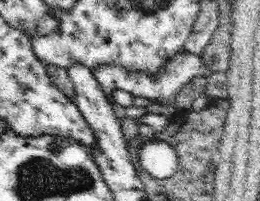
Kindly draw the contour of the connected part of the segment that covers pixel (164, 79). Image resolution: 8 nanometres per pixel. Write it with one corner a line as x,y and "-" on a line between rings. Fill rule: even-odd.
186,50
176,53
174,57
170,57
164,65
164,69
158,75
151,75
145,71
128,71
119,65
98,65
92,68
94,77
98,80
101,89
110,95
115,90
128,91
134,97
147,98
150,101
160,100
168,107
175,107
176,97
182,91
183,87
194,79
194,76
209,76
213,71
204,64
201,56
194,55

